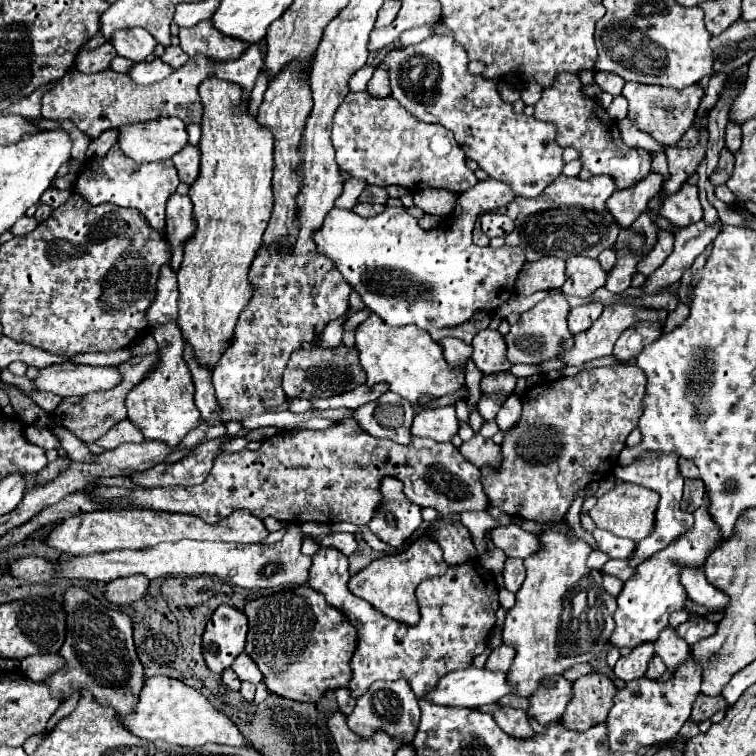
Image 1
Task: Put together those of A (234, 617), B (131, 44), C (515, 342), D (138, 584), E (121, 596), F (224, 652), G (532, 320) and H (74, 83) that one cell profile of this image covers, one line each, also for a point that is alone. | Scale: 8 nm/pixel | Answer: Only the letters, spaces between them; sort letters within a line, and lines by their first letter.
A F
B
C G
D E
H

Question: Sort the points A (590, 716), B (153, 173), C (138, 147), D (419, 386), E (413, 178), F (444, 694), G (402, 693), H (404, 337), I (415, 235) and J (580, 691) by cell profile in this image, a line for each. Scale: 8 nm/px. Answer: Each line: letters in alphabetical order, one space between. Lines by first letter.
A J
B
C
D H
E
F
G
I

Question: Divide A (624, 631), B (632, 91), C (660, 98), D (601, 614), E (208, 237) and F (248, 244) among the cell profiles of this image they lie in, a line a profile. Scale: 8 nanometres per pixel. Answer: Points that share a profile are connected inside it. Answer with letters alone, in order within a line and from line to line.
A
B C
D
E F

